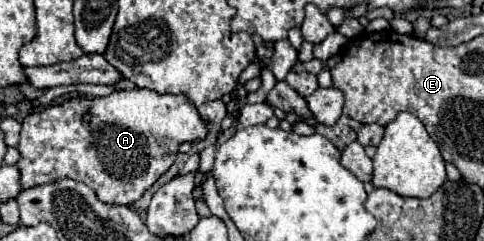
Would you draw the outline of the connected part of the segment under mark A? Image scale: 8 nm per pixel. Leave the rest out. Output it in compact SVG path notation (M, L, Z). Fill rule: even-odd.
M136 87L124 91L116 89L106 97L74 97L24 117L18 143L22 157L16 163L20 171L20 187L28 189L68 177L86 183L104 203L132 205L154 185L154 181L164 171L170 169L180 143L198 141L206 137L206 133L206 123L200 119L196 107L182 95L158 95L150 89ZM84 115L90 115L88 123L84 123Z

